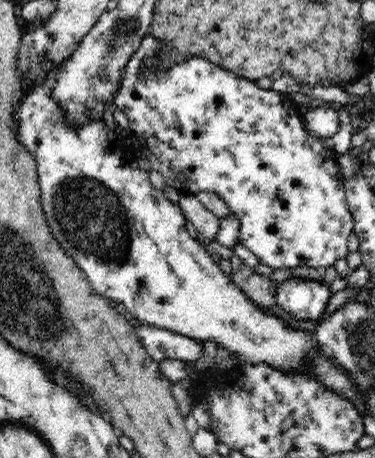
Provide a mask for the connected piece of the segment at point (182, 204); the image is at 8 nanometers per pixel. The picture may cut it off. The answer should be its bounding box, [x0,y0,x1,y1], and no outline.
[177,194,220,242]

